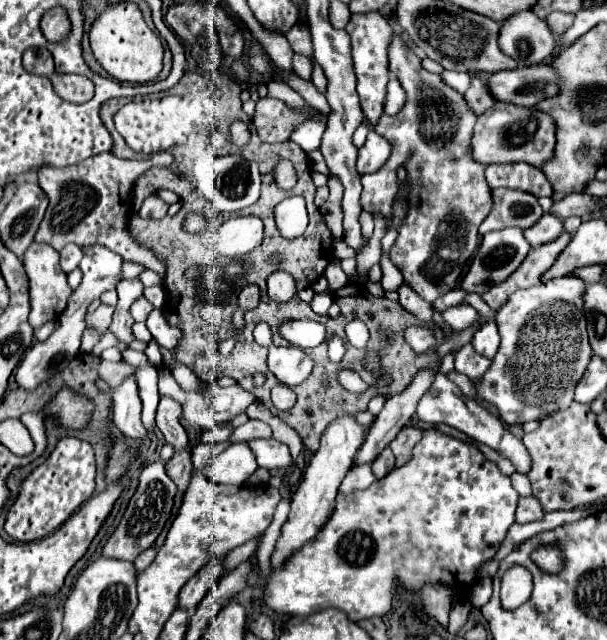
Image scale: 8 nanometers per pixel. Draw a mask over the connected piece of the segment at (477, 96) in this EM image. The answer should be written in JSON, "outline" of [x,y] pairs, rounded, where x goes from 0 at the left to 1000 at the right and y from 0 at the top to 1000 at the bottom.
{"outline":[[[778,119],[778,131],[774,138],[768,141],[764,153],[771,153],[771,166],[784,175],[784,178],[794,178],[801,175],[811,163],[817,163],[817,153],[811,150],[801,125],[794,125],[794,119]]]}

